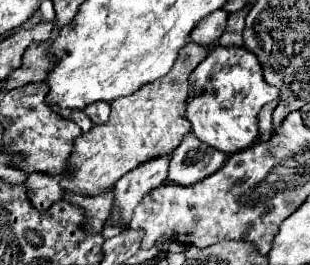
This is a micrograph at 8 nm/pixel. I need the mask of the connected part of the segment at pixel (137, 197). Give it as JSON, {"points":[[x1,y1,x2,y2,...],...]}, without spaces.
{"points":[[169,154,157,156,131,172,127,172,115,186,115,206,121,208,121,220,127,224,131,220,131,214,135,206,141,202,141,198,163,184,167,180,167,168,169,168]]}

